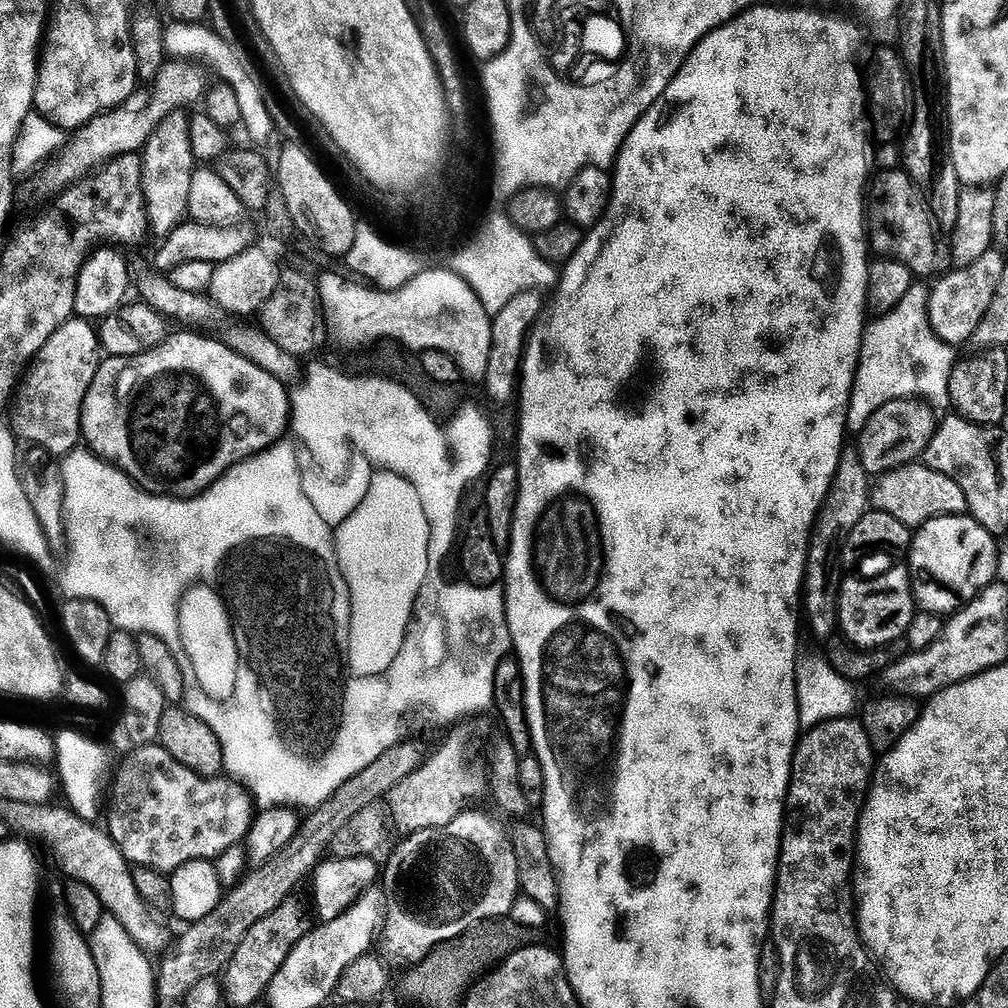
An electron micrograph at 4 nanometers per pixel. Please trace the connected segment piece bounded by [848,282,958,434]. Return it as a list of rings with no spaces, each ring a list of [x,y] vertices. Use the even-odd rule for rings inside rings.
[[[914,282],[907,291],[905,298],[892,312],[885,313],[876,324],[869,325],[865,335],[864,357],[858,372],[858,379],[853,388],[852,405],[848,411],[848,429],[851,433],[858,434],[868,427],[869,421],[884,406],[894,402],[912,402],[914,398],[926,398],[935,407],[947,407],[951,403],[949,382],[952,380],[953,368],[958,362],[955,347],[948,345],[944,340],[938,339],[929,322],[928,306],[931,296],[931,287],[924,282]]]

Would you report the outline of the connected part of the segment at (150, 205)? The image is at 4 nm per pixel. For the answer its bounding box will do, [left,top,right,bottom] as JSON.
[142,117,196,240]

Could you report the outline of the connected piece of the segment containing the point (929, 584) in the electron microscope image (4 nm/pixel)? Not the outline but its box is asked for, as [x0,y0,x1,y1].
[910,516,997,618]

